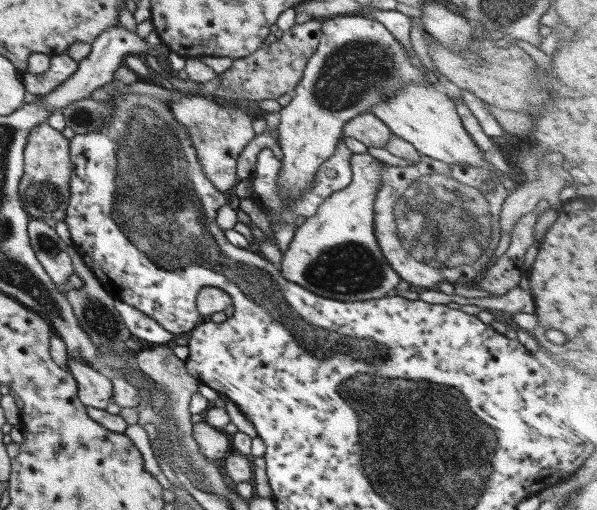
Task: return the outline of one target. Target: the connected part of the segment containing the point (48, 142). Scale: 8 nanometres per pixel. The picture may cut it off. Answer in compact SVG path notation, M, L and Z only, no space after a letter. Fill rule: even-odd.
M47 122L39 124L29 134L24 149L24 172L19 182L19 195L30 218L53 218L64 221L71 195L70 179L73 176L73 162L70 158L70 139Z

